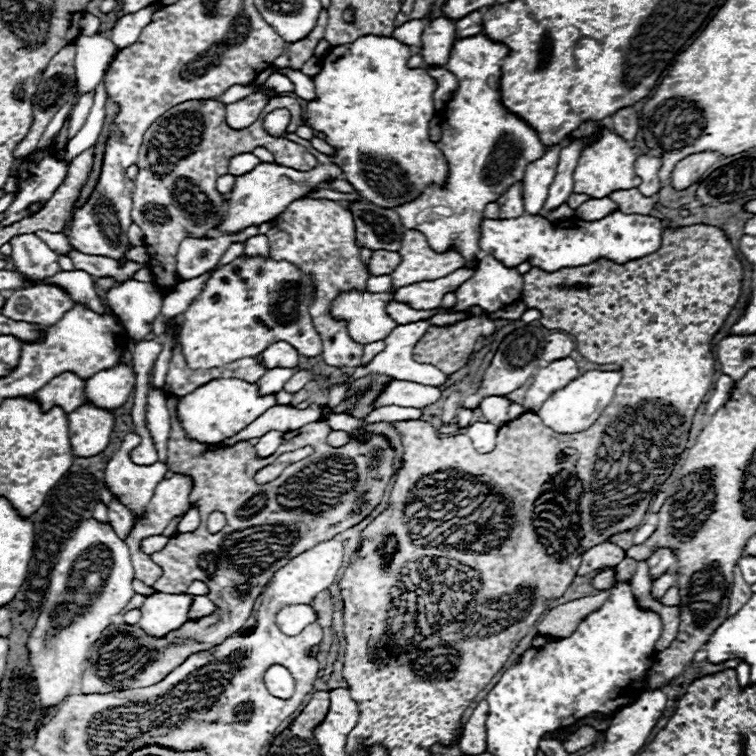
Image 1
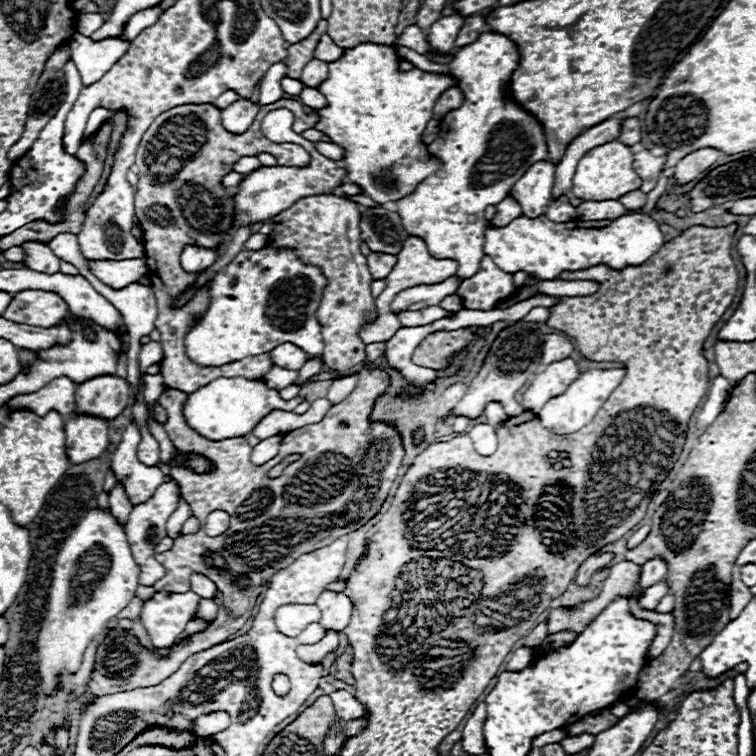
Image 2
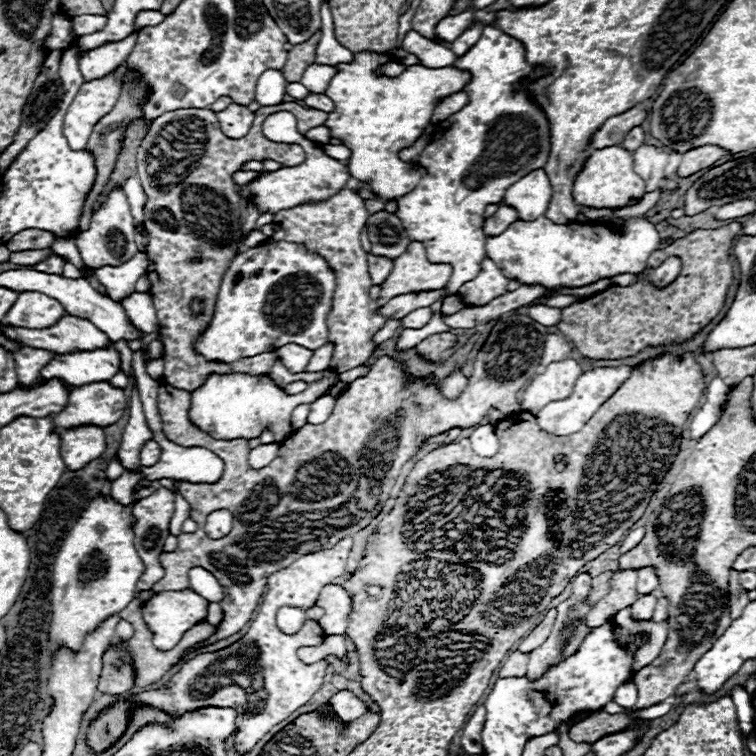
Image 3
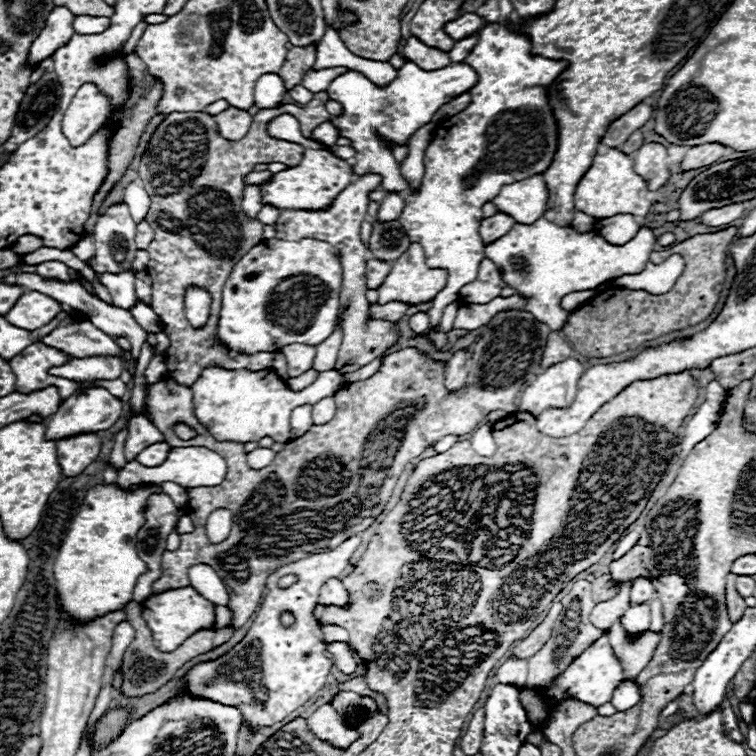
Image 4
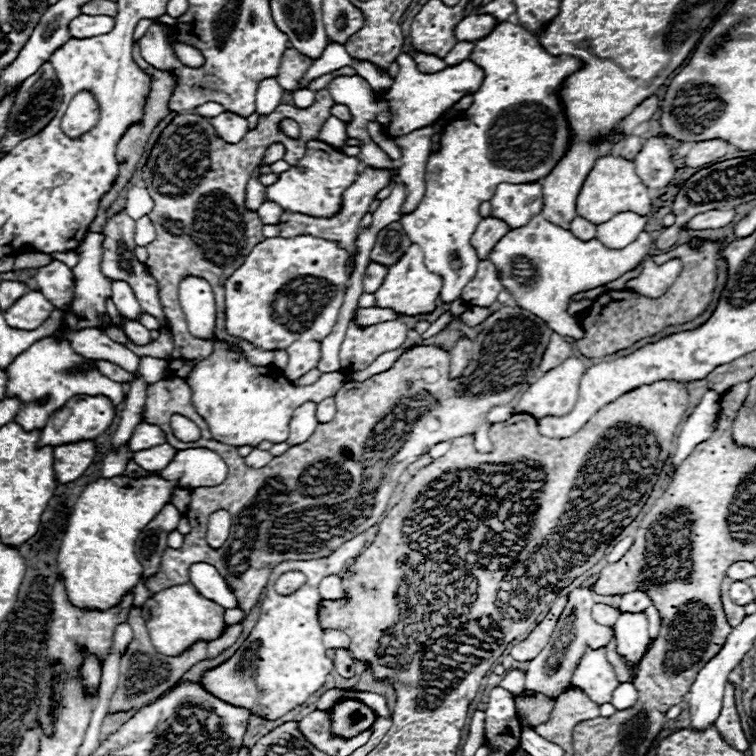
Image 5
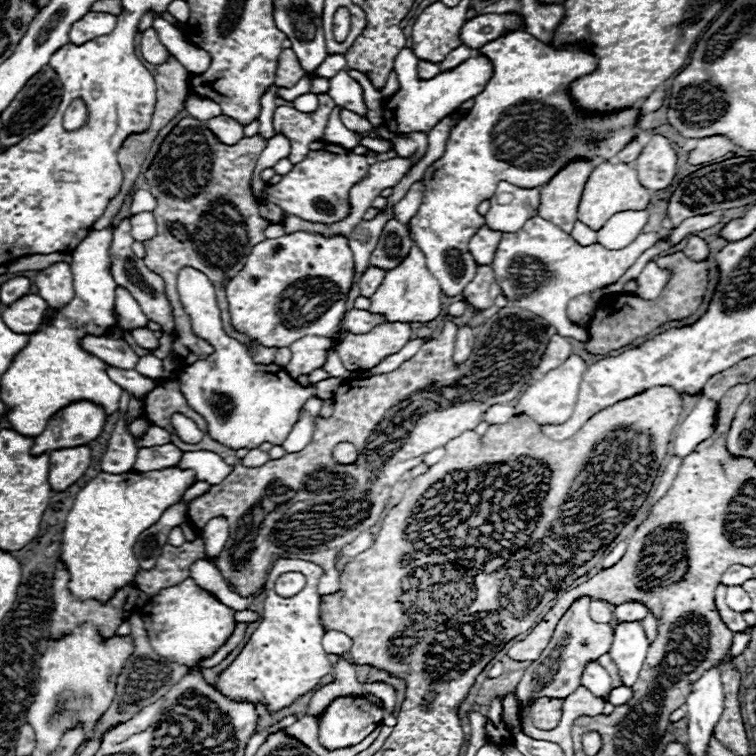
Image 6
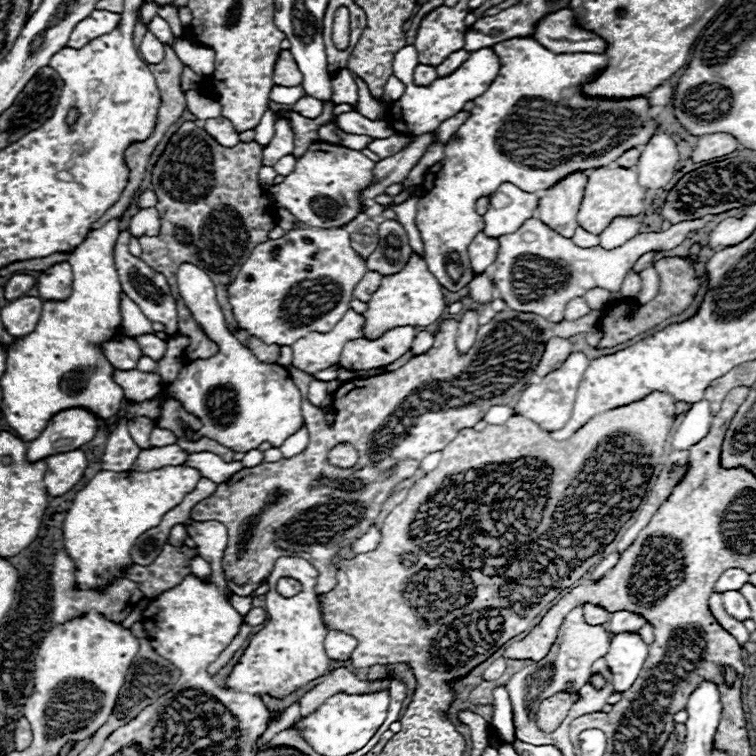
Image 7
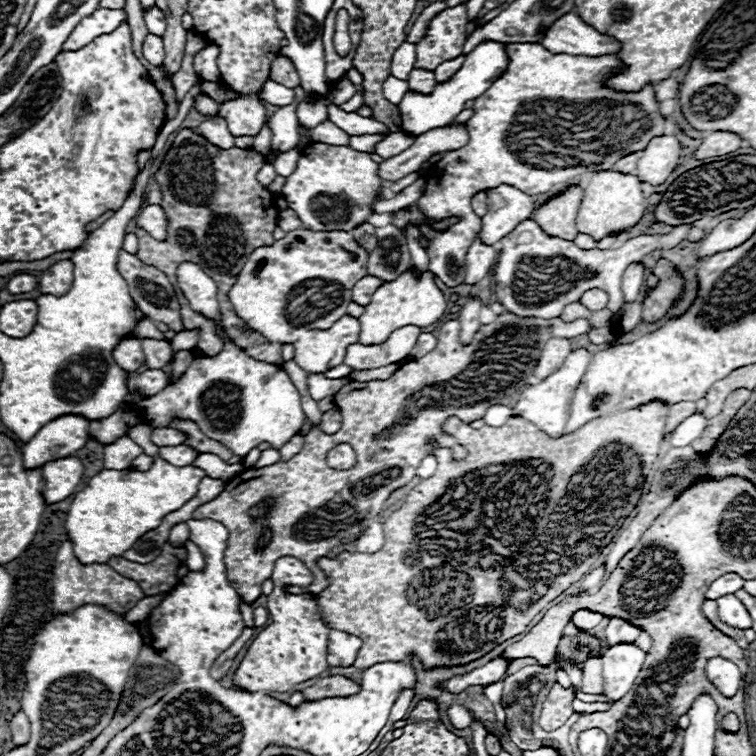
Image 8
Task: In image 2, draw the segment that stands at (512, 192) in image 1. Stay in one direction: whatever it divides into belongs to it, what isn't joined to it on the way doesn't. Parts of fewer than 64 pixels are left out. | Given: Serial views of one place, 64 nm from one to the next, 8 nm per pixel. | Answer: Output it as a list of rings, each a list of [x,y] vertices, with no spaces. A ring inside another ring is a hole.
[[[508,194],[502,202],[498,202],[496,208],[498,208],[496,216],[490,220],[490,224],[494,224],[494,226],[506,226],[510,220],[522,216],[522,208],[520,208],[520,204],[518,204],[510,194]]]

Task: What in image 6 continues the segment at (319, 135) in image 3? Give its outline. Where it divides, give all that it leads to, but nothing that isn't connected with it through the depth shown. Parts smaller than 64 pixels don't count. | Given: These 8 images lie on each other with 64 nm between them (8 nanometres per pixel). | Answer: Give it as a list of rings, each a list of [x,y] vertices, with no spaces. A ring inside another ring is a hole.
[[[336,106],[332,114],[330,114],[328,124],[326,124],[326,128],[324,128],[324,138],[322,138],[322,140],[330,142],[330,144],[338,144],[338,146],[350,150],[350,148],[358,146],[360,136],[354,134],[354,132],[350,132],[350,130],[340,122],[340,110],[342,110],[342,107]]]

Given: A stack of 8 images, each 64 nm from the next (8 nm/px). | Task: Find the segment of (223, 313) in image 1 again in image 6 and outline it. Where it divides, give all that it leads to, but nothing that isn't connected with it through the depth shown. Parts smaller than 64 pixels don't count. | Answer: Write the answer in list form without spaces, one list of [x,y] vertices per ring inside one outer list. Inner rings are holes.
[[[294,232],[280,238],[268,238],[252,248],[244,268],[226,284],[228,310],[236,332],[266,344],[266,348],[288,348],[294,340],[304,336],[330,336],[334,334],[344,302],[354,276],[354,258],[344,236],[324,238],[310,232]]]

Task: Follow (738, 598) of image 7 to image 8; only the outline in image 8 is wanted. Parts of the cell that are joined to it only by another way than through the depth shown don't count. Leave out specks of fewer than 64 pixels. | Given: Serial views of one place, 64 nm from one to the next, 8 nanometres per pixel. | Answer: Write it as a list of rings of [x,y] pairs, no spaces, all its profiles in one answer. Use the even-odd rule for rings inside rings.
[[[726,594],[726,596],[718,598],[718,614],[730,626],[736,626],[736,628],[752,626],[752,618],[750,618],[746,606],[734,594]]]

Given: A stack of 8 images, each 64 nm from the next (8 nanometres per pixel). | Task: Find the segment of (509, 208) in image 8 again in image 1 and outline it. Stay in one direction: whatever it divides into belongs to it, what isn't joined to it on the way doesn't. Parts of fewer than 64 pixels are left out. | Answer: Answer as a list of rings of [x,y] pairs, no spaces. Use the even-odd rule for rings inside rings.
[[[560,144],[546,148],[542,158],[526,166],[526,174],[522,178],[522,198],[526,214],[538,214],[542,210],[548,196],[548,188],[556,174],[560,148]]]

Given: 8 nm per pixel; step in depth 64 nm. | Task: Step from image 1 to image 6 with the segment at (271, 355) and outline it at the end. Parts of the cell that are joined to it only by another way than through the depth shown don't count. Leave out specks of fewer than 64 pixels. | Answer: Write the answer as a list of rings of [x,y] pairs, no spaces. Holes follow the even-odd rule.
[[[306,336],[296,340],[290,346],[292,358],[286,366],[286,372],[296,380],[302,374],[310,374],[312,370],[320,368],[326,362],[326,350],[330,346],[328,338],[322,336]]]

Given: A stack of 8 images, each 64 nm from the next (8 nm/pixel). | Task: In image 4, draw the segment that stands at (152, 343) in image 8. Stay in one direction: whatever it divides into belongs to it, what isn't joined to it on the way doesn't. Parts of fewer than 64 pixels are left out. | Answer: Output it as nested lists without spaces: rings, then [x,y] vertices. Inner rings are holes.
[[[22,272],[22,274],[8,274],[8,276],[4,276],[4,280],[2,282],[6,282],[6,284],[12,284],[12,286],[22,286],[22,288],[26,288],[26,290],[38,290],[38,292],[42,292],[42,294],[46,294],[46,296],[50,296],[50,298],[54,298],[54,300],[58,300],[60,304],[62,304],[62,308],[64,308],[64,312],[66,314],[70,314],[70,316],[76,316],[76,314],[82,314],[82,316],[86,316],[96,328],[102,328],[102,332],[106,332],[106,334],[110,334],[112,338],[126,338],[132,345],[131,354],[135,360],[138,359],[140,354],[140,349],[142,344],[144,344],[144,340],[146,340],[146,332],[142,330],[142,326],[130,316],[130,312],[128,310],[124,310],[124,308],[118,308],[118,306],[112,306],[112,304],[106,304],[104,300],[100,300],[98,296],[92,296],[78,280],[74,280],[74,282],[60,282],[60,280],[44,280],[42,276],[38,276],[38,274],[28,274],[28,272]]]

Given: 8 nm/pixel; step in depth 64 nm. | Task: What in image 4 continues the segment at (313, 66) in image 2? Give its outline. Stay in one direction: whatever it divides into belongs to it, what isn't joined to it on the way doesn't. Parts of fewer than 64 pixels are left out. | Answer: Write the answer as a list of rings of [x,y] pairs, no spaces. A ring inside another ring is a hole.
[[[336,67],[336,68],[322,68],[322,70],[308,70],[306,72],[306,76],[304,76],[304,80],[302,80],[302,86],[304,88],[310,88],[310,92],[322,92],[322,90],[326,90],[328,86],[330,86],[330,82],[343,74],[348,69],[346,67]]]

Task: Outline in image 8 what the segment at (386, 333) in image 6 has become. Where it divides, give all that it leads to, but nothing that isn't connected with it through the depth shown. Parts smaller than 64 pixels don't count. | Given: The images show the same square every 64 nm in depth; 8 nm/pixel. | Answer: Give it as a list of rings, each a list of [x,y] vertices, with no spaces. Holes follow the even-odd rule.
[[[400,328],[394,330],[386,342],[376,346],[364,346],[360,342],[350,344],[346,348],[344,364],[348,364],[352,370],[368,370],[400,362],[410,354],[418,336],[420,328]]]

